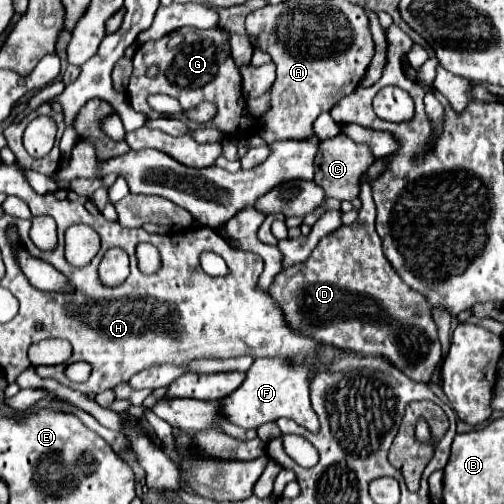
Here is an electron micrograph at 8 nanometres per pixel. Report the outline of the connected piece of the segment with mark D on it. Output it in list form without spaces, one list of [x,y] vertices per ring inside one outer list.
[[[363,184],[361,200],[363,206],[359,210],[359,218],[353,224],[341,226],[339,230],[321,238],[305,262],[281,268],[269,286],[269,294],[281,306],[293,330],[299,330],[311,338],[319,338],[321,342],[333,344],[337,348],[351,348],[361,354],[383,354],[411,380],[429,382],[441,358],[441,344],[437,340],[437,328],[431,318],[431,310],[427,302],[423,302],[423,296],[407,288],[407,284],[395,274],[395,270],[391,270],[391,264],[383,256],[381,238],[375,232],[375,204],[369,184]]]

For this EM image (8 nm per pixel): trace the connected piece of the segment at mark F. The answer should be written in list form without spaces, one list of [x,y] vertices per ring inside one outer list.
[[[257,358],[253,366],[247,370],[243,384],[221,400],[219,416],[245,430],[257,430],[265,422],[291,418],[299,426],[317,434],[321,428],[319,418],[309,404],[309,370],[313,364],[315,360],[307,360],[303,366],[297,366],[293,362],[283,362],[279,358],[271,358],[271,360]]]

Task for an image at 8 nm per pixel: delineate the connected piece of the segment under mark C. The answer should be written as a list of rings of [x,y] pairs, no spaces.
[[[339,134],[333,140],[325,140],[319,144],[319,152],[315,156],[315,182],[325,190],[327,198],[337,200],[355,200],[359,196],[359,176],[375,162],[369,154],[367,146],[355,144],[345,134]]]

